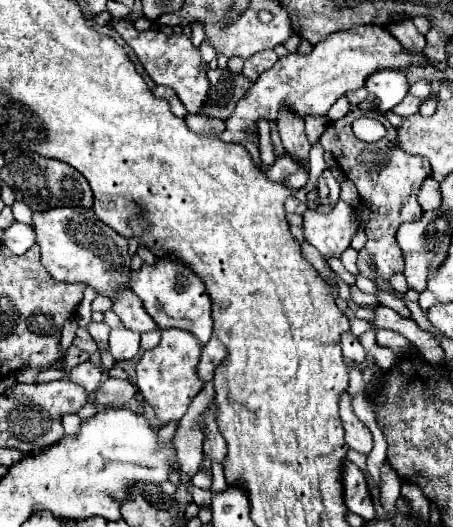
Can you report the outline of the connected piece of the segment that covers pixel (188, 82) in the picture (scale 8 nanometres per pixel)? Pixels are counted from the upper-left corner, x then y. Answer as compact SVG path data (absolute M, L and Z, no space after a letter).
M120 20L120 22L116 22L116 26L114 24L108 24L108 26L114 28L126 40L126 44L136 52L140 64L146 68L148 76L158 86L172 88L190 114L200 112L200 108L204 104L202 100L208 94L208 78L206 78L208 66L200 60L200 52L192 46L188 36L184 36L184 34L166 36L164 32L156 32L156 30L138 32L130 20Z

